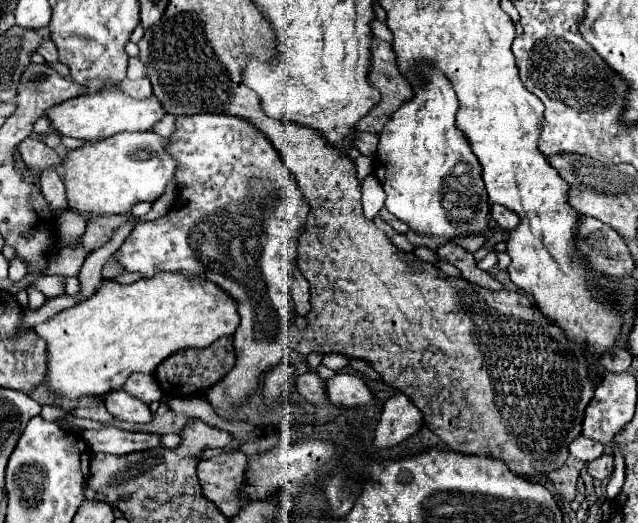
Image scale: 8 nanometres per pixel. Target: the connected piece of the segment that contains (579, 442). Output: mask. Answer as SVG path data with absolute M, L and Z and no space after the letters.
M578 436L576 440L572 440L572 444L568 446L568 452L572 458L576 460L582 460L582 462L592 462L596 460L598 456L604 454L604 444L596 442L596 440L590 440L590 438L584 438L584 436Z

